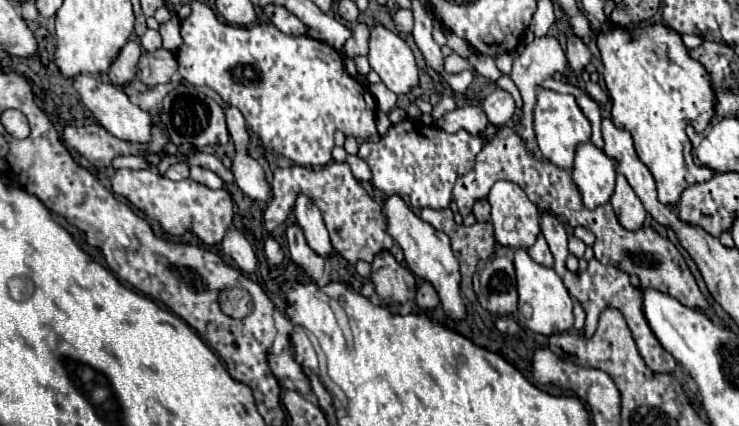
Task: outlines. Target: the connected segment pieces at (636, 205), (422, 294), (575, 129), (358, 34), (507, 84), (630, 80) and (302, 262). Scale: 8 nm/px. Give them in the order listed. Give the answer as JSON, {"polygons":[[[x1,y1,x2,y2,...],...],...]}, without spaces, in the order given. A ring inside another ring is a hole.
{"polygons":[[[619,173,617,175,617,183,615,183,615,193,611,197,611,205,617,213,619,223,629,229,635,231,645,223,647,211,643,207,643,203,639,201,639,197,635,195,635,191,631,189,631,185,627,183,627,179]],[[423,281,417,289,417,305,421,309,433,309,439,305,439,295,429,281]],[[539,89,537,93,537,103,535,103,535,137,537,137,537,147,539,151,557,167,561,169,571,169,573,167,573,157,575,157,575,147,579,143,589,141,591,137,591,125,579,105,575,103,575,97,563,95,551,89]],[[355,23,351,27,351,37,345,41,343,47,343,57,353,59,357,55,367,55,367,41,369,41,369,27,365,23]],[[503,75,503,77,497,81,497,86,505,91,509,91,509,93,511,93,511,97,515,99,515,103,517,103,517,109,521,109,521,95,519,95,517,87,513,85,513,81,511,81,507,75]],[[609,23,609,29,597,33,597,47,605,67,603,79,613,103,613,125,623,125,623,129,633,135,639,159,655,177,659,201,675,205,685,187,713,177,711,169,693,163,690,141,685,132,685,123,693,127,707,127,715,115,711,75,703,69,703,65,699,65,699,61,691,59,681,35,663,23,637,27],[674,142,683,144,674,147]],[[297,223,287,227,287,245,289,245,291,259,299,265,299,269,303,269,313,281,319,281,323,277,325,257,321,257,309,247,303,229]]]}

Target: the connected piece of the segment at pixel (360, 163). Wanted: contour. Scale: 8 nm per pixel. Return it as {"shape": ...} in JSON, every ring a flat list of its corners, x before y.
{"shape":[[349,155,347,157,347,163,351,165,351,171,353,171,353,175,355,175,357,181,371,181,371,171,369,171,367,163,361,157]]}

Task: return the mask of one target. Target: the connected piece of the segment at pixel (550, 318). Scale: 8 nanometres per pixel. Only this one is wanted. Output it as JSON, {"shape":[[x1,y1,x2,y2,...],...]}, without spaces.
{"shape":[[515,249,515,272,516,285,519,296,517,318,520,325,529,327,533,333,541,333,541,335,555,335,561,331,569,331,573,327,573,299,567,291,567,287,563,285,563,279,551,269,551,267,543,267,539,263,535,263,525,249]]}

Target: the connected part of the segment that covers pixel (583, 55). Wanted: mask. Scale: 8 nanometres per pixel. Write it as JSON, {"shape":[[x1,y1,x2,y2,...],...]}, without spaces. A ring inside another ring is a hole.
{"shape":[[575,35,567,37,567,61,575,73,581,73,583,67,591,61,591,51,581,41,581,37,575,37]]}

